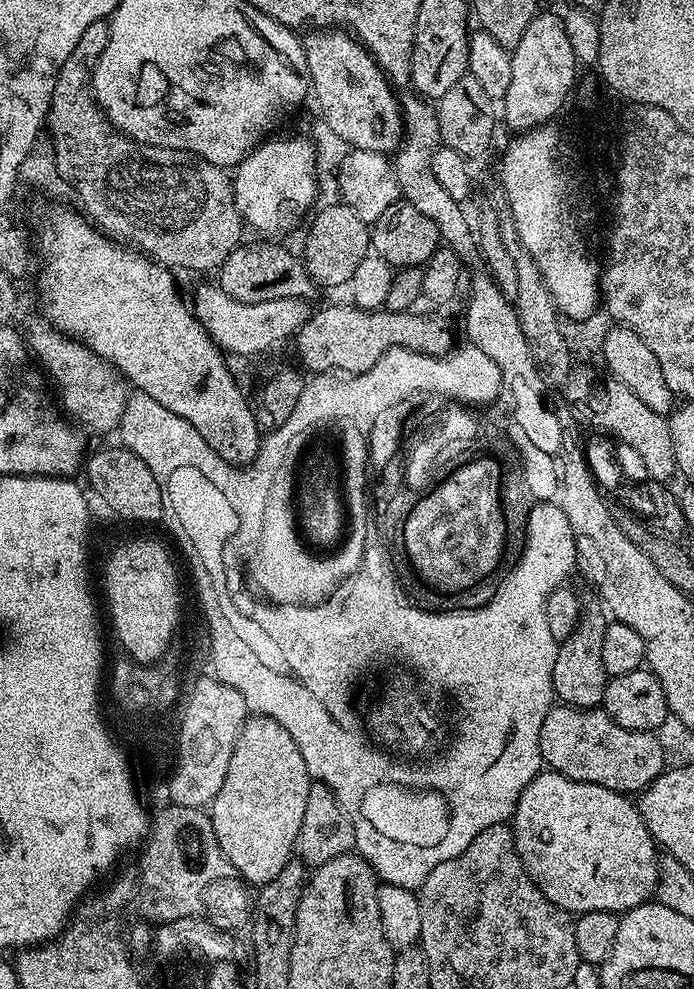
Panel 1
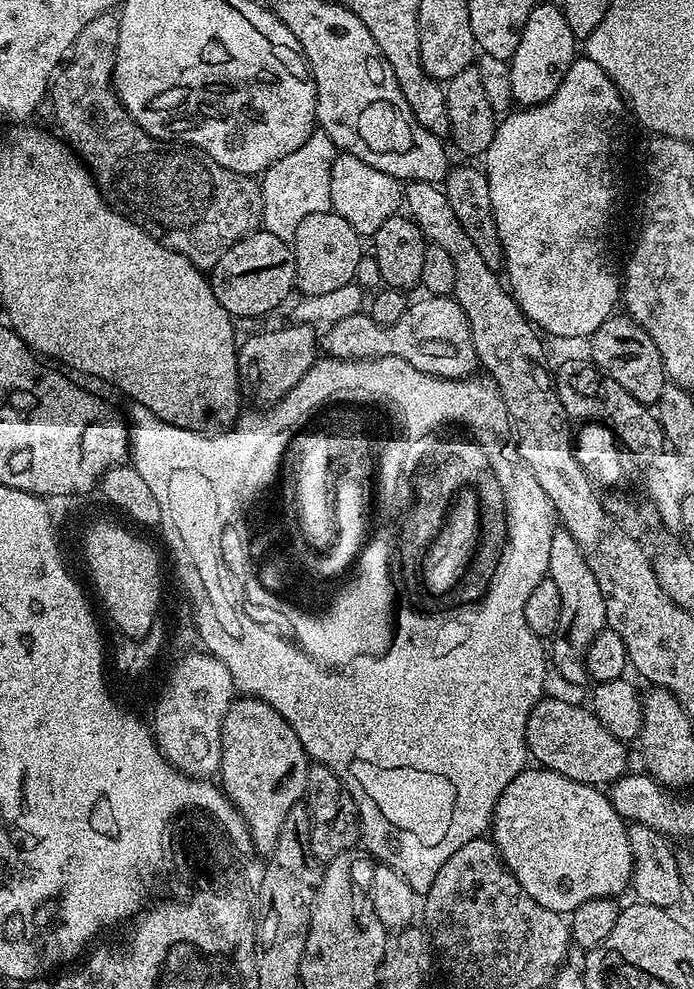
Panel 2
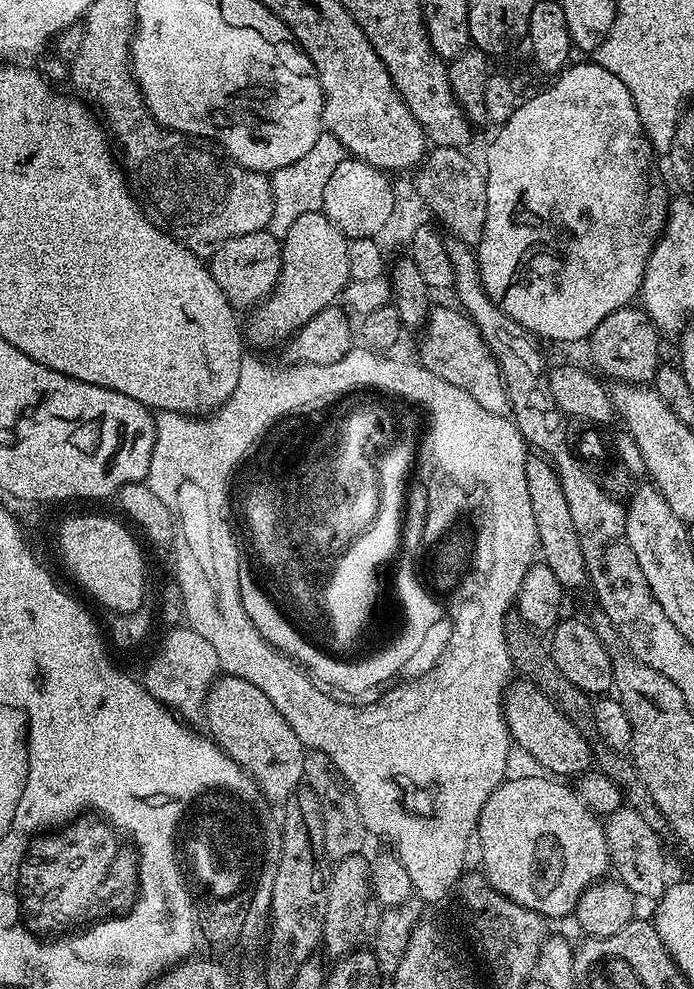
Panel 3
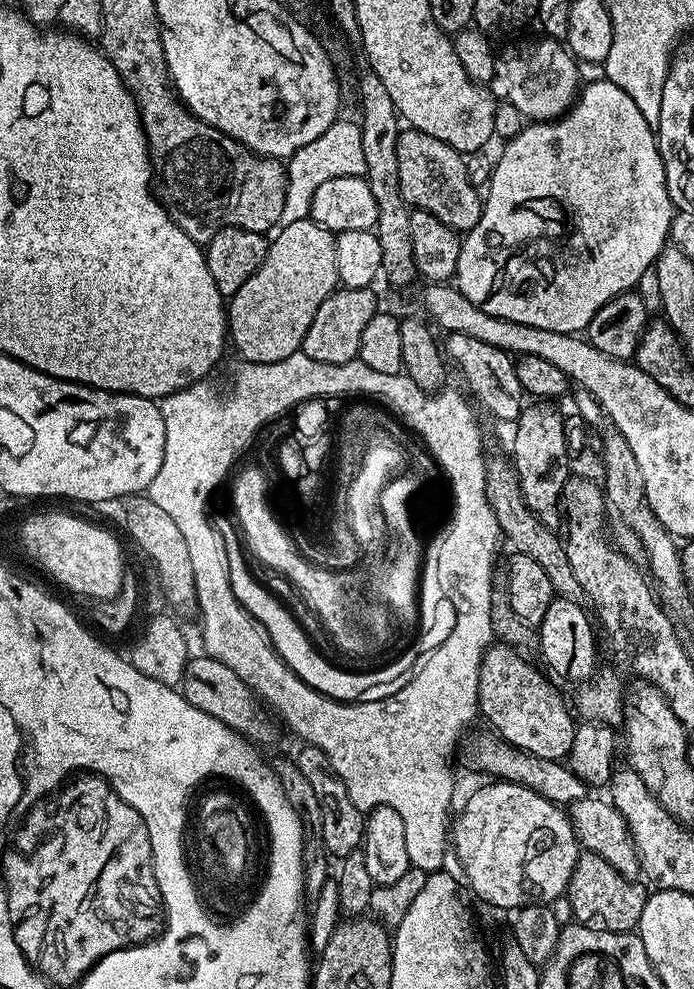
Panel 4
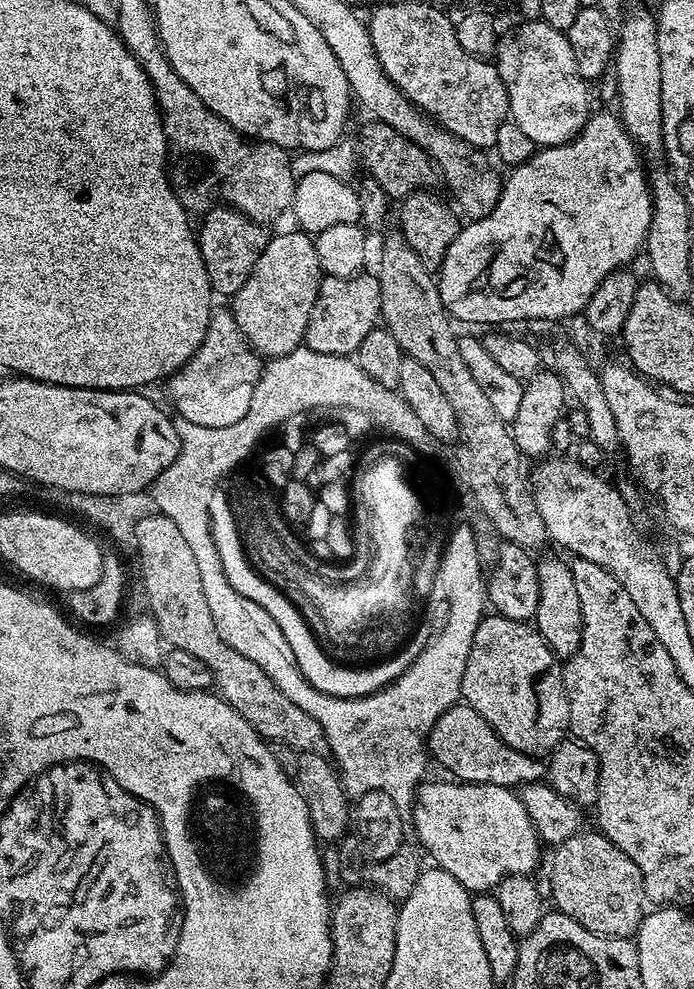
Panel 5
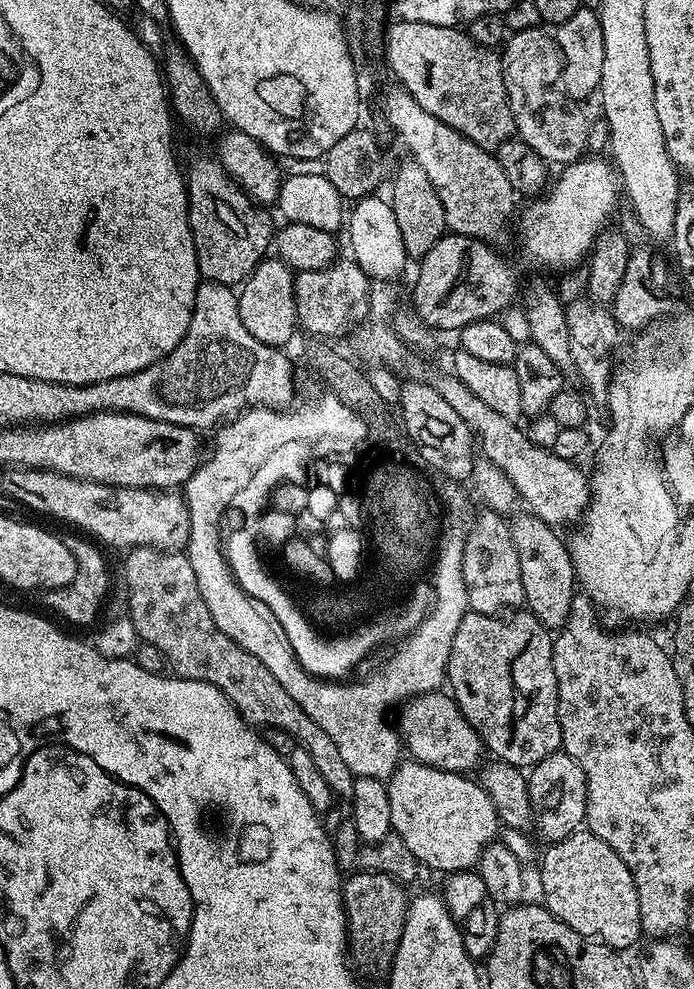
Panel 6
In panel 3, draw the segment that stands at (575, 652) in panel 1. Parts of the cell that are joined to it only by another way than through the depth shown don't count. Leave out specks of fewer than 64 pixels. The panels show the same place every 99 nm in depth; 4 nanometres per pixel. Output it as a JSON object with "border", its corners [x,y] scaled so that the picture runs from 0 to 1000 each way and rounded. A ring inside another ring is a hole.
{"border":[[[784,463],[762,464],[755,474],[758,495],[764,499],[764,512],[769,515],[769,532],[775,536],[775,558],[781,569],[798,576],[798,584],[804,584],[814,597],[843,594],[847,590],[847,577],[839,564],[839,548],[833,548],[833,539],[827,537],[821,512],[816,512],[816,499],[810,499],[807,484],[794,468]]]}

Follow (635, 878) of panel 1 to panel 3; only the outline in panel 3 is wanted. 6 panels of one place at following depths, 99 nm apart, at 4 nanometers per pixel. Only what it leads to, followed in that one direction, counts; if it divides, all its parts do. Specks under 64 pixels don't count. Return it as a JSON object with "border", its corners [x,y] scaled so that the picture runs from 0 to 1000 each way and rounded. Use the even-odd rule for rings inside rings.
{"border":[[[788,784],[749,785],[745,789],[728,788],[700,807],[692,830],[686,833],[684,848],[692,849],[692,870],[697,873],[695,884],[729,908],[758,916],[791,931],[805,926],[823,927],[830,914],[852,894],[859,893],[879,878],[876,844],[870,842],[866,826],[844,815],[829,796],[816,794]]]}

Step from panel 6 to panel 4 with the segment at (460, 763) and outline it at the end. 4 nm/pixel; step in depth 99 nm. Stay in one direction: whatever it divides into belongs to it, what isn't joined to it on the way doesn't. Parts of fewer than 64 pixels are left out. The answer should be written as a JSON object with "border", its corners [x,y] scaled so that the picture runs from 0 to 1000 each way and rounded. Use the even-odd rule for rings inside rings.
{"border":[[[713,742],[702,743],[686,744],[680,749],[676,747],[667,753],[666,764],[669,760],[676,775],[683,780],[699,781],[703,787],[713,787],[720,791],[758,795],[764,799],[781,803],[788,809],[797,809],[808,815],[821,815],[827,810],[849,804],[849,794],[841,793],[839,787],[833,787],[833,783],[827,783],[817,771],[793,766],[775,766],[769,762],[755,760],[751,756],[732,752]]]}

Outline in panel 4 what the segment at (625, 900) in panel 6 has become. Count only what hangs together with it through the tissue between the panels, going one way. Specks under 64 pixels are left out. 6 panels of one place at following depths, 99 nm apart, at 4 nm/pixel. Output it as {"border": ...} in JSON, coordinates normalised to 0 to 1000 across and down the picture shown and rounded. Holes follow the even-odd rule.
{"border":[[[843,860],[827,876],[827,884],[818,893],[816,911],[824,917],[823,929],[829,933],[863,942],[909,942],[925,926],[927,914],[935,903],[915,889],[898,886],[879,872],[857,861]]]}

